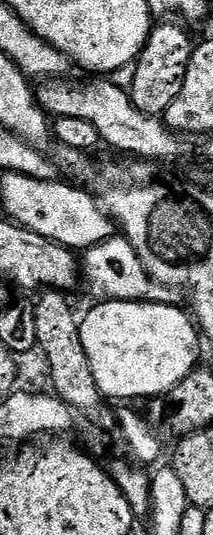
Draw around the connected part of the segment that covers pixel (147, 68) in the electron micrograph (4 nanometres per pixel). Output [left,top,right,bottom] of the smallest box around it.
[128,24,195,117]

